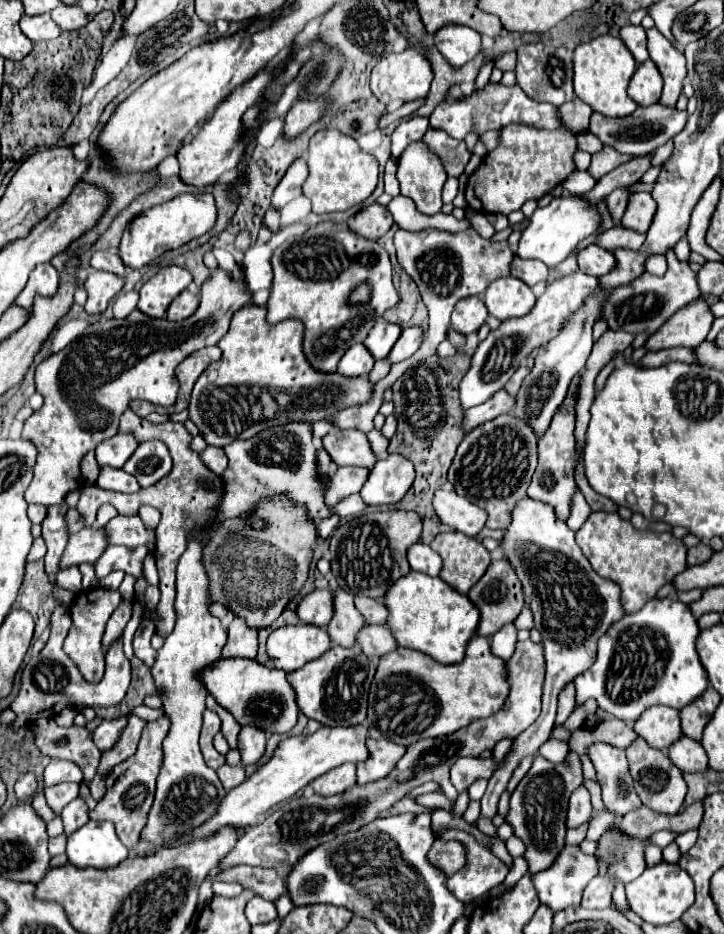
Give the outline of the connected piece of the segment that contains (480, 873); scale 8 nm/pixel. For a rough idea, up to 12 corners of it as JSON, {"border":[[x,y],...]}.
{"border":[[447,828],[437,838],[463,842],[465,866],[445,882],[473,902],[505,880],[509,868],[469,832]]}

